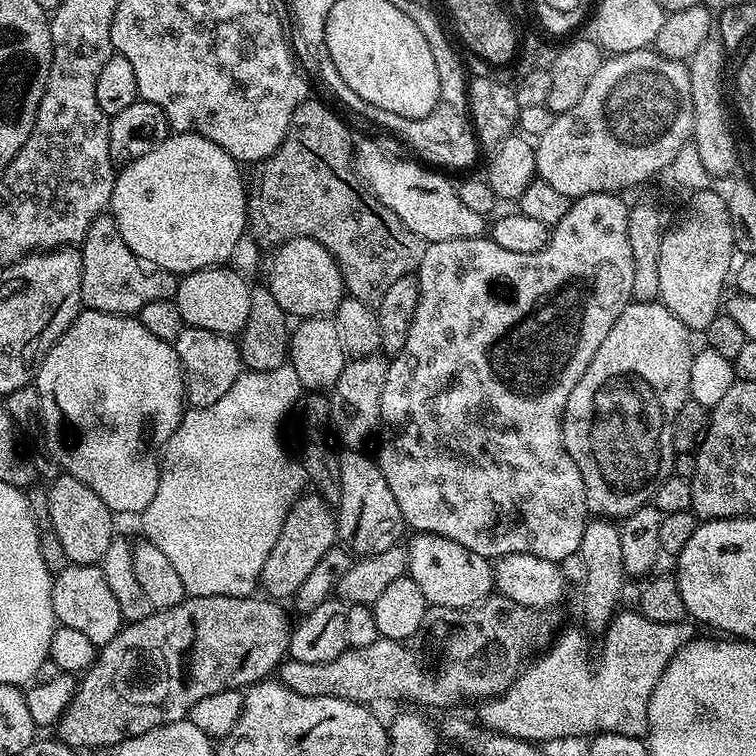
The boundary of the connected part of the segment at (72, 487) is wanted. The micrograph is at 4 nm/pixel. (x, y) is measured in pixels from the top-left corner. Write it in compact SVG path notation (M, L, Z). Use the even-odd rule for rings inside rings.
M60 474L49 484L52 485L47 485L46 488L46 507L50 531L61 542L68 563L99 565L102 554L106 554L114 538L112 532L114 514L106 506L106 502L102 502L102 498L98 498L98 494L90 490L90 486L78 482L78 478Z

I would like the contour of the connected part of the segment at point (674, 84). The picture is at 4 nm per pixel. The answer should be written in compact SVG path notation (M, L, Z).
M651 47L642 50L630 50L629 52L617 52L609 55L598 66L594 78L590 78L590 86L586 86L582 98L578 98L578 106L574 106L569 112L559 113L553 119L550 130L546 130L546 134L542 134L535 141L536 174L539 179L550 182L550 186L554 186L554 190L558 190L558 194L566 194L569 198L594 194L595 192L616 194L621 191L619 188L632 188L635 184L650 179L655 172L664 172L675 158L675 155L678 154L678 150L682 150L684 145L689 143L691 134L692 99L690 98L690 80L687 67L681 61L659 56Z

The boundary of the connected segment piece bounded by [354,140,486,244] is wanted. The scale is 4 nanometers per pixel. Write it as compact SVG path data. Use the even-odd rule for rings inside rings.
M364 140L355 145L354 167L357 176L364 181L364 187L373 192L406 226L406 230L414 230L418 238L428 244L434 242L450 242L451 240L465 240L466 238L481 238L486 232L486 217L474 214L458 198L456 184L446 177L415 164L412 160L399 160L388 152L383 152L372 140Z

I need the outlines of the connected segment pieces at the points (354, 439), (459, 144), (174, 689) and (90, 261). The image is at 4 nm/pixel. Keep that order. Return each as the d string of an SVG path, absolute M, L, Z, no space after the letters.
M383 355L357 356L349 359L341 372L335 385L330 389L330 425L335 439L348 450L360 450L364 443L372 436L372 431L381 427L380 411L382 410L382 390L386 387L386 374L388 373L388 360Z
M439 34L427 35L425 38L438 73L439 98L434 110L425 119L408 119L391 113L390 110L381 109L380 120L377 120L374 126L381 131L395 134L410 147L442 166L468 168L480 154L479 141L476 139L468 110L468 73L466 74L463 68L463 61L455 59L452 53L449 53L446 42Z
M192 594L184 599L178 606L153 610L149 616L142 618L142 622L133 624L125 623L109 644L99 649L96 661L89 666L87 672L79 677L76 693L68 703L68 708L62 714L59 724L55 725L54 732L58 739L71 748L108 748L115 749L126 738L134 738L146 734L146 730L158 730L158 726L173 724L179 720L188 719L188 711L202 698L210 698L210 694L222 694L222 690L235 692L247 690L253 684L267 680L279 669L282 661L288 656L288 643L292 637L293 621L288 621L288 616L283 612L281 605L271 598L259 600L256 594Z
M110 214L94 218L90 230L86 230L84 243L80 248L82 258L82 286L80 298L84 308L93 308L99 312L114 312L117 316L138 314L142 306L149 302L170 300L176 295L177 273L162 270L146 258L138 258L116 229L116 219Z

